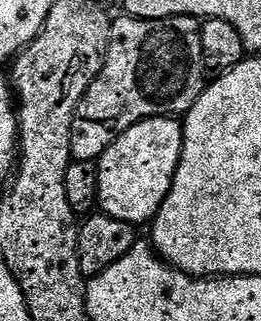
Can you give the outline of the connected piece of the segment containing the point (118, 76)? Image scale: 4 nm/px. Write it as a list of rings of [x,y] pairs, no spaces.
[[[129,16],[115,17],[110,23],[110,40],[106,43],[106,53],[102,63],[102,69],[99,70],[98,75],[90,82],[90,87],[86,90],[86,95],[82,97],[82,103],[78,106],[72,124],[72,136],[70,137],[70,153],[78,160],[97,160],[102,157],[105,152],[113,144],[114,139],[118,135],[123,134],[128,128],[132,128],[143,118],[157,118],[159,116],[166,116],[171,113],[170,110],[174,106],[174,101],[178,104],[177,113],[184,116],[192,108],[192,104],[196,104],[196,100],[201,96],[204,89],[204,81],[202,82],[202,62],[204,63],[204,55],[202,53],[202,45],[200,44],[200,36],[198,31],[200,29],[199,23],[194,20],[167,20],[167,19],[140,19]]]

